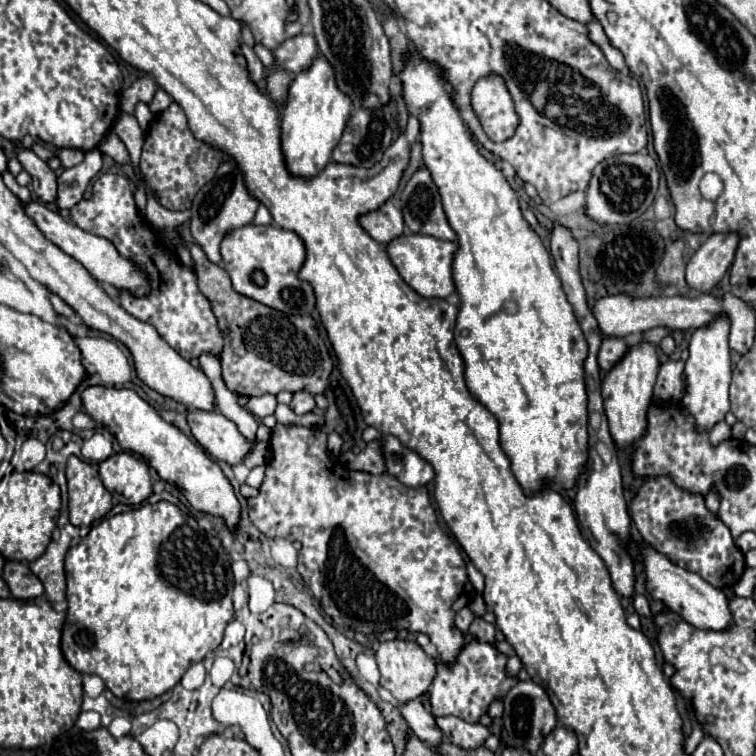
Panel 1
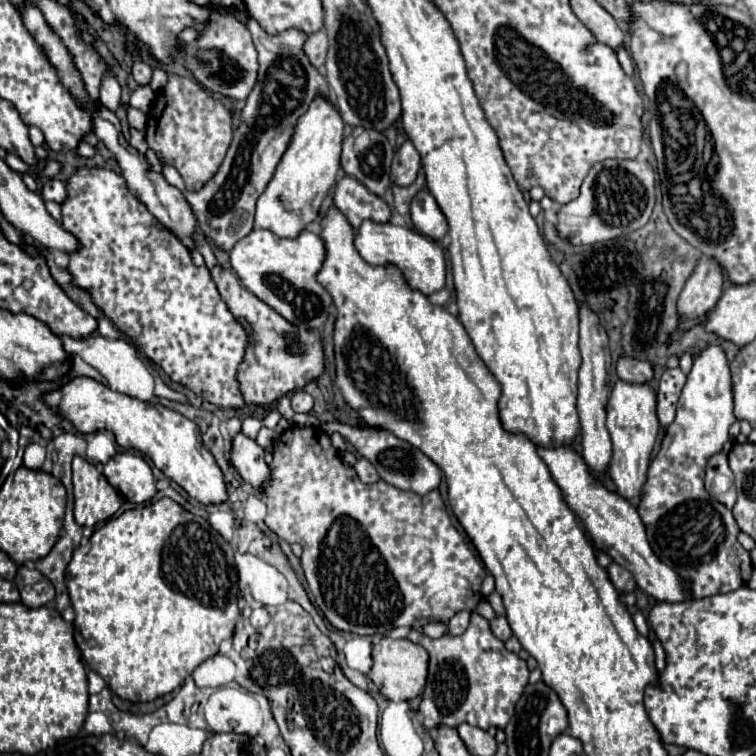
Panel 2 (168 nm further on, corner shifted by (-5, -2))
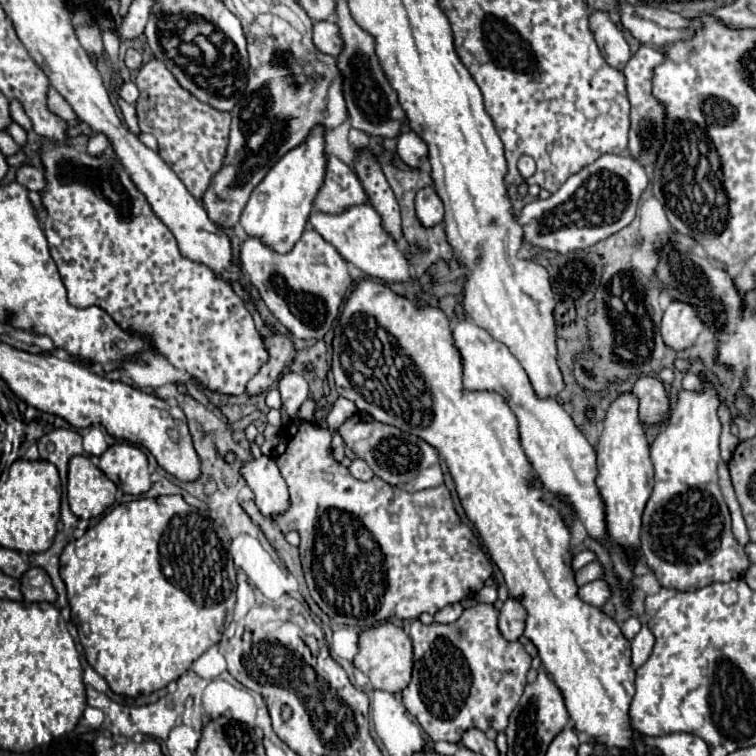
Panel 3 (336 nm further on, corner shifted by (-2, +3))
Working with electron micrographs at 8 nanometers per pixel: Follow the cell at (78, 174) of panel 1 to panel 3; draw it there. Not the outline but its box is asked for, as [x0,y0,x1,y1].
[16,165,46,193]

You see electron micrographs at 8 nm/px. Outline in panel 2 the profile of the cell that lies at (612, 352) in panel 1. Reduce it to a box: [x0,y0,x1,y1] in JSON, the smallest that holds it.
[617,358,653,384]

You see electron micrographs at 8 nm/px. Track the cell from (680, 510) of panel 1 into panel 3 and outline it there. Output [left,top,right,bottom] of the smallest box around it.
[640,375,750,591]

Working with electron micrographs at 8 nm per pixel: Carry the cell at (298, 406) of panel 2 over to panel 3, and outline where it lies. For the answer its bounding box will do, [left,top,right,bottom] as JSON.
[278,373,308,423]

